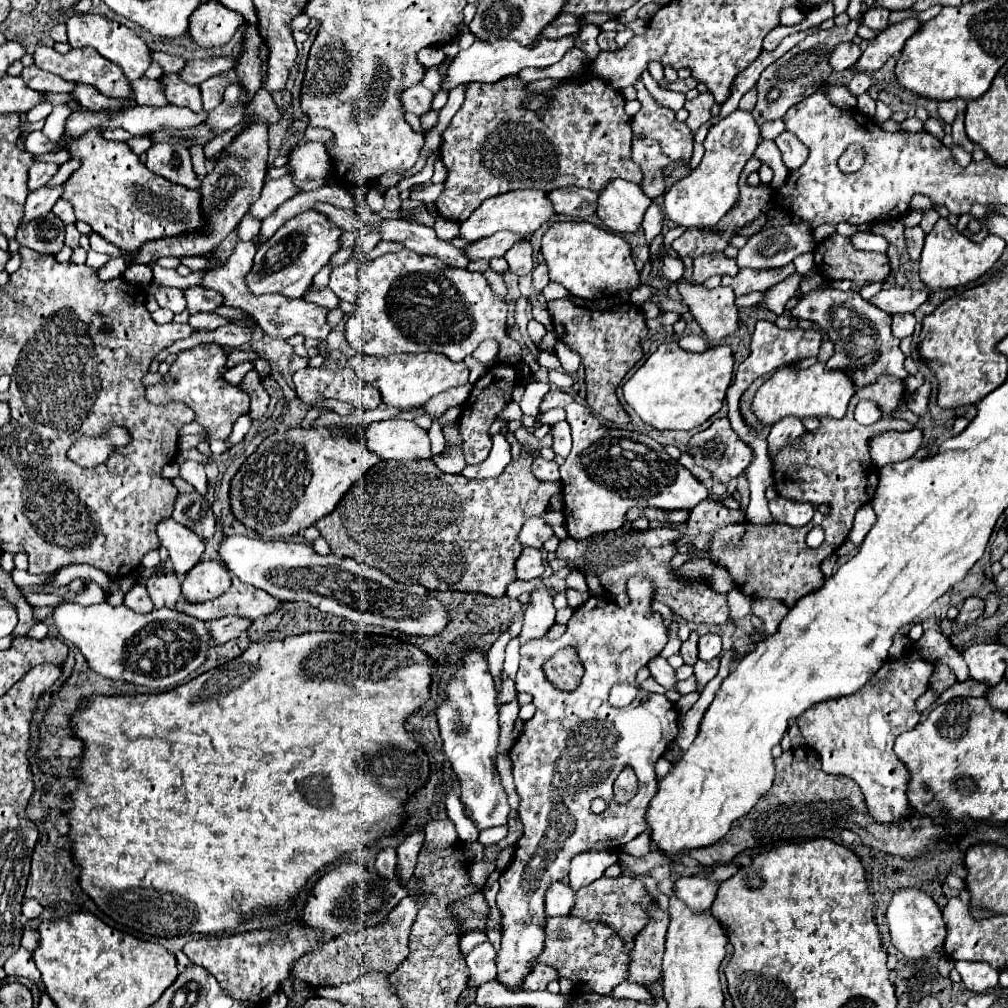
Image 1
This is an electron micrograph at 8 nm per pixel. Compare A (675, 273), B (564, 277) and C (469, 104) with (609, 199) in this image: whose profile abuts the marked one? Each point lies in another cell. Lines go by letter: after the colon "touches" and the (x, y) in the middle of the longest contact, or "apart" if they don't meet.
A: apart
B: touches (612, 231)
C: touches (620, 178)

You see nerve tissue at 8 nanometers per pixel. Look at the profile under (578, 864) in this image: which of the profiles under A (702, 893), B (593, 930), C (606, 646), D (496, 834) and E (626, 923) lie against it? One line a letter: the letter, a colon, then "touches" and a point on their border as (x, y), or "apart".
A: apart
B: apart
C: touches (586, 851)
D: apart
E: touches (590, 883)

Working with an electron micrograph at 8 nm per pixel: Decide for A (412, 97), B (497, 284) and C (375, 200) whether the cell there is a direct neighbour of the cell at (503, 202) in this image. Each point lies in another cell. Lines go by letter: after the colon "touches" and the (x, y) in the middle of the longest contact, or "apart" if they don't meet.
A: apart
B: apart
C: apart

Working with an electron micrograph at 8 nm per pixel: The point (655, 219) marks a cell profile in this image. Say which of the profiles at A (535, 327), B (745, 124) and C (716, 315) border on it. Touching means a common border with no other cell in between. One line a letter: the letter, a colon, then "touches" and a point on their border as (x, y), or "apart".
A: apart
B: touches (662, 209)
C: apart

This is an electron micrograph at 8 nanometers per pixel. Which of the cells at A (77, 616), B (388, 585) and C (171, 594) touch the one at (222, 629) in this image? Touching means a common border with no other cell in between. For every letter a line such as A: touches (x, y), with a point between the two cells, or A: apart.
A: touches (209, 633)
B: apart
C: apart

